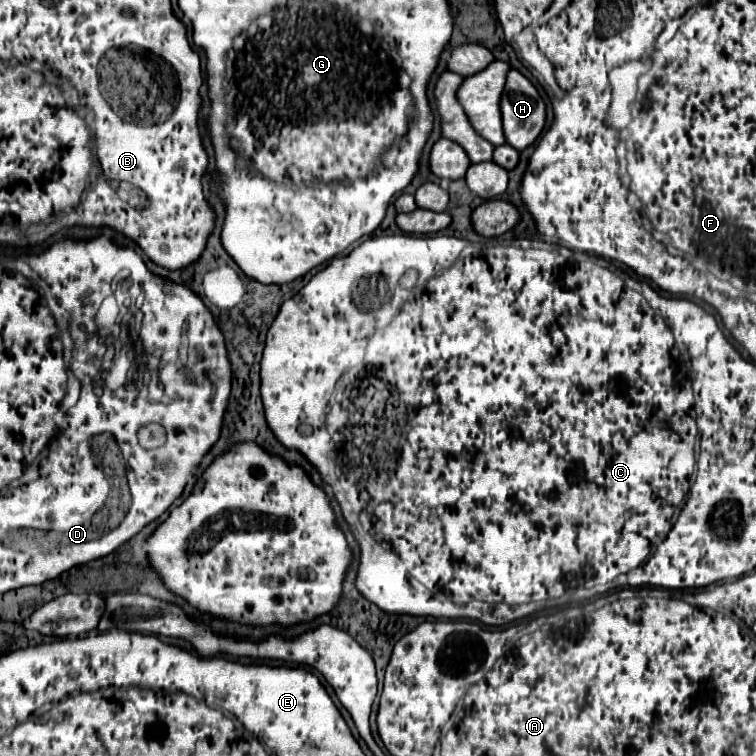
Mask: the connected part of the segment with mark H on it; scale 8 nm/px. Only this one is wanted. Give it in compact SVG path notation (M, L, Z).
M512 69L506 79L506 89L502 95L502 121L504 121L506 143L518 151L524 151L526 147L530 147L540 137L546 125L546 101L540 97L532 81L516 69Z

